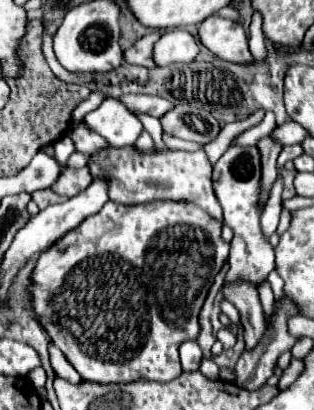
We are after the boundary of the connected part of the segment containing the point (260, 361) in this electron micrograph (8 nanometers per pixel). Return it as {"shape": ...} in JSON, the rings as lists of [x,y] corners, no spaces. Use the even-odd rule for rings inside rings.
{"shape":[[[286,299],[278,307],[278,313],[274,317],[274,321],[268,325],[268,333],[262,339],[262,343],[252,349],[252,351],[244,351],[244,355],[238,359],[236,367],[234,367],[234,383],[238,387],[244,387],[246,391],[256,391],[260,387],[264,387],[264,383],[274,375],[274,367],[276,367],[276,359],[290,351],[292,345],[298,341],[298,337],[288,333],[288,325],[286,319],[290,315],[298,315],[296,305]]]}

